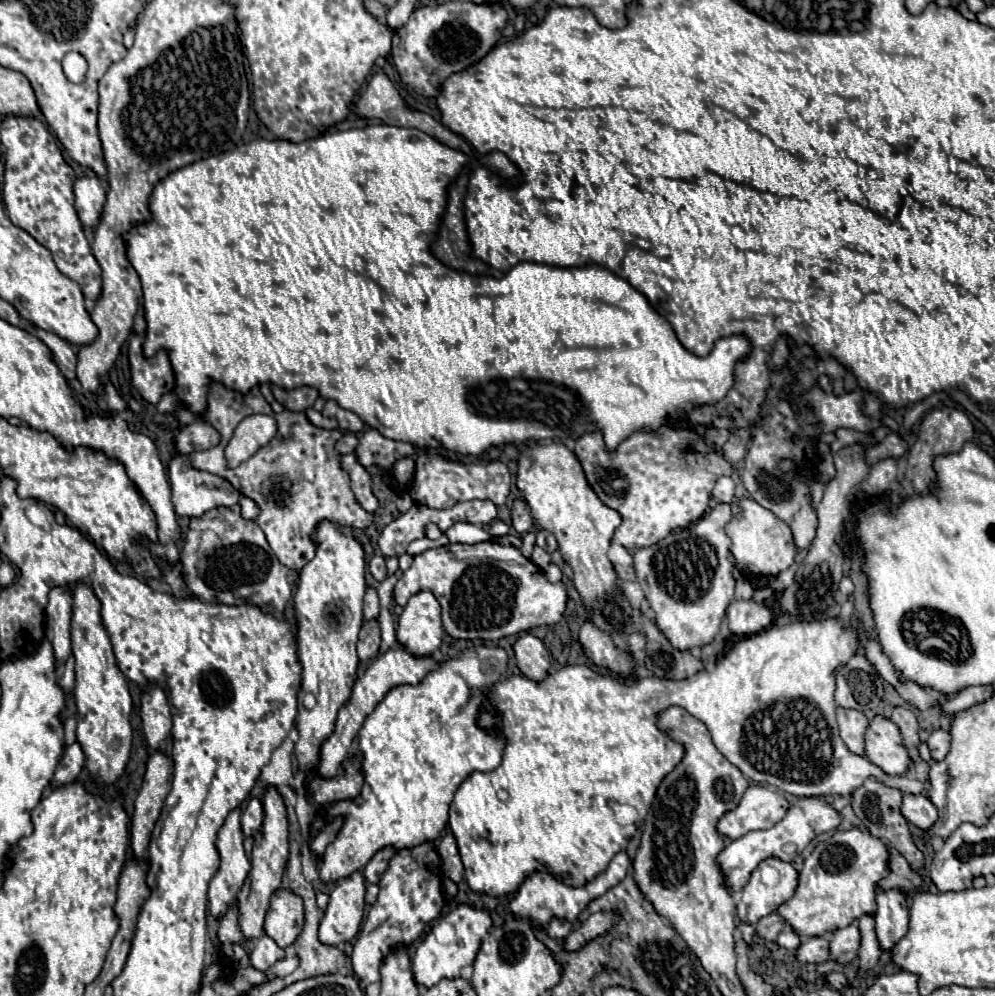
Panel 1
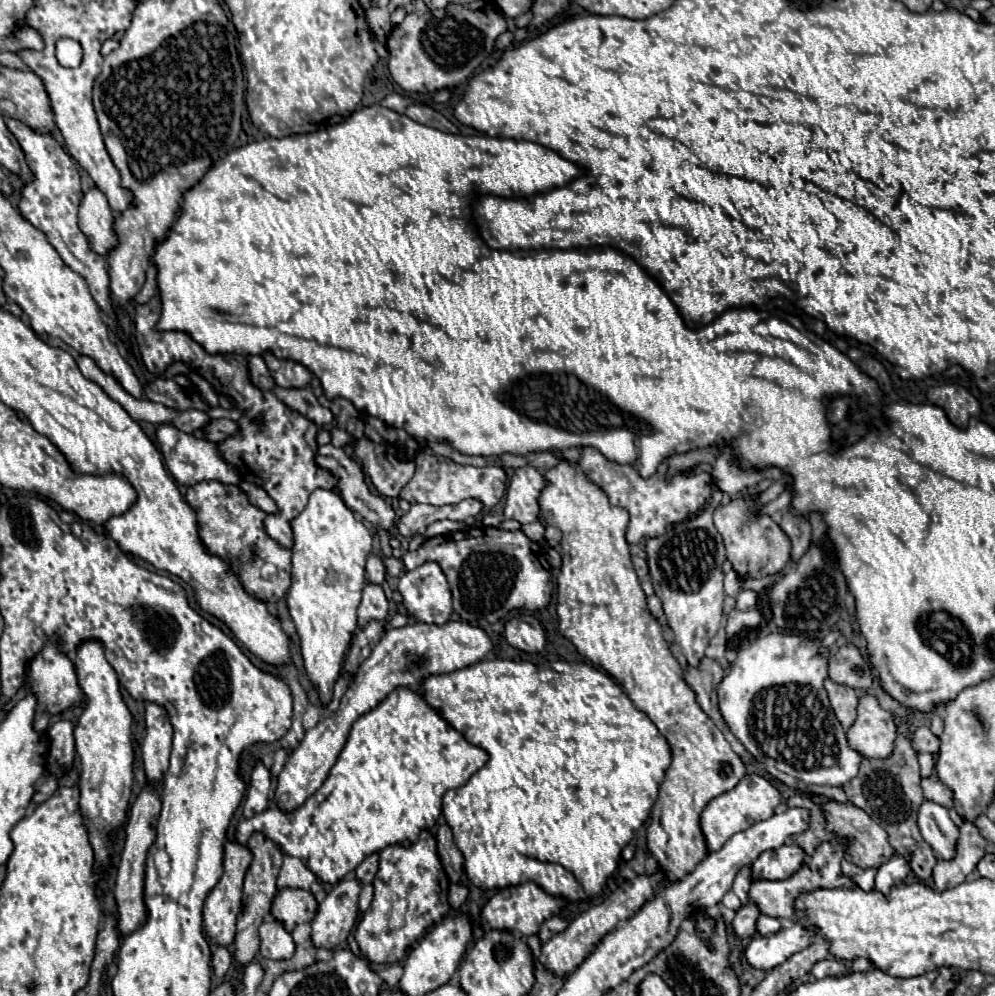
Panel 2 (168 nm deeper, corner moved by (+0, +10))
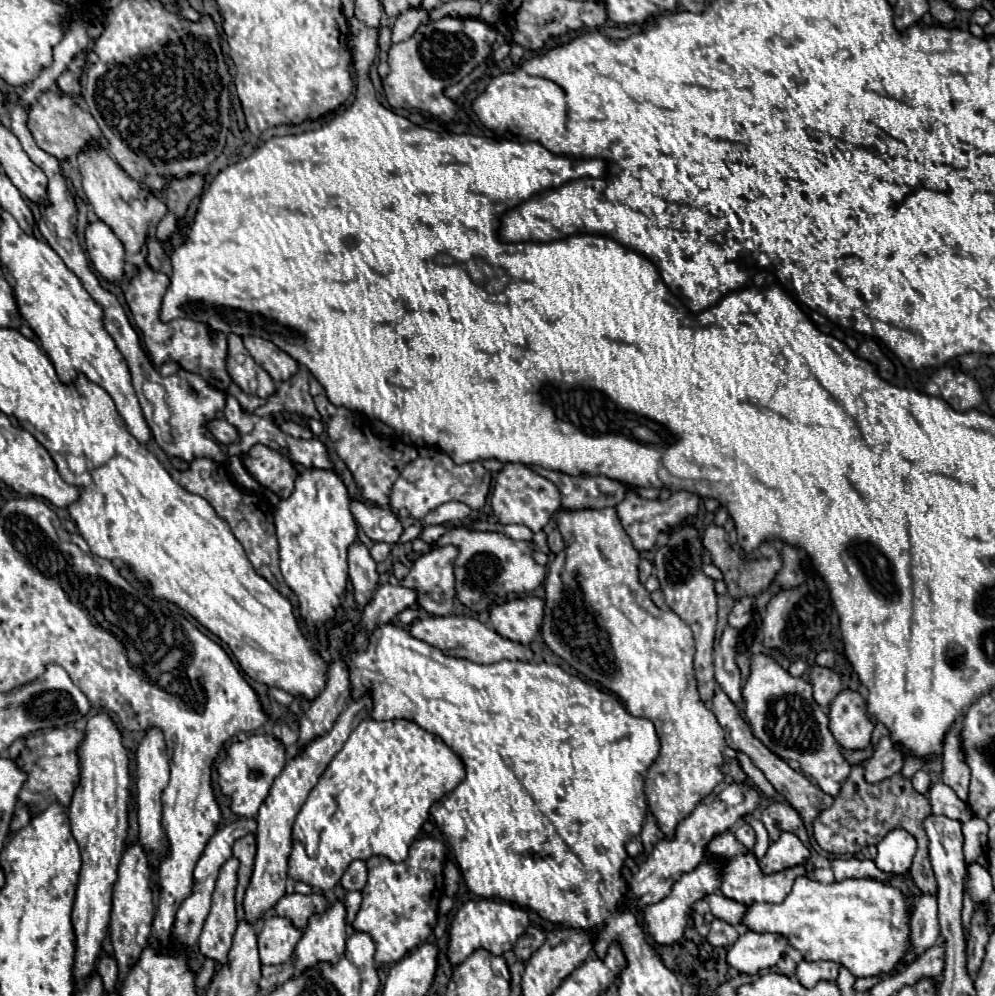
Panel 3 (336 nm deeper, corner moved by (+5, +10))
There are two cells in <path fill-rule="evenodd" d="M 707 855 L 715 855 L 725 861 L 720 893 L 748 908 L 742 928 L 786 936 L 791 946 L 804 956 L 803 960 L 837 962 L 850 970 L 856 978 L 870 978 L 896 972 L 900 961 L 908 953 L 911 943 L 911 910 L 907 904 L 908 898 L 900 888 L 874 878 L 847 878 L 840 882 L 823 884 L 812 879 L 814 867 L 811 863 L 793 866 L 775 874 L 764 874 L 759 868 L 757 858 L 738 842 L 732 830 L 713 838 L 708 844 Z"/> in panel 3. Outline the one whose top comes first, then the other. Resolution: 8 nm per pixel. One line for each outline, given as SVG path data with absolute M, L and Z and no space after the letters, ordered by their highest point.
M732 830L713 838L708 844L707 855L715 855L725 861L722 867L723 878L721 880L720 893L726 898L740 902L740 904L744 904L747 907L754 904L754 902L779 904L790 894L796 878L799 876L812 878L812 870L814 868L811 863L806 863L806 865L793 866L775 874L764 874L759 868L757 858L752 855L751 851L746 850L742 843L738 842Z
M806 876L796 878L790 894L779 904L754 902L748 906L742 928L753 932L782 934L791 946L799 950L808 961L832 961L844 966L856 978L870 978L879 974L896 972L900 961L908 953L910 941L911 910L907 897L900 888L874 878L847 878L840 882L823 884Z

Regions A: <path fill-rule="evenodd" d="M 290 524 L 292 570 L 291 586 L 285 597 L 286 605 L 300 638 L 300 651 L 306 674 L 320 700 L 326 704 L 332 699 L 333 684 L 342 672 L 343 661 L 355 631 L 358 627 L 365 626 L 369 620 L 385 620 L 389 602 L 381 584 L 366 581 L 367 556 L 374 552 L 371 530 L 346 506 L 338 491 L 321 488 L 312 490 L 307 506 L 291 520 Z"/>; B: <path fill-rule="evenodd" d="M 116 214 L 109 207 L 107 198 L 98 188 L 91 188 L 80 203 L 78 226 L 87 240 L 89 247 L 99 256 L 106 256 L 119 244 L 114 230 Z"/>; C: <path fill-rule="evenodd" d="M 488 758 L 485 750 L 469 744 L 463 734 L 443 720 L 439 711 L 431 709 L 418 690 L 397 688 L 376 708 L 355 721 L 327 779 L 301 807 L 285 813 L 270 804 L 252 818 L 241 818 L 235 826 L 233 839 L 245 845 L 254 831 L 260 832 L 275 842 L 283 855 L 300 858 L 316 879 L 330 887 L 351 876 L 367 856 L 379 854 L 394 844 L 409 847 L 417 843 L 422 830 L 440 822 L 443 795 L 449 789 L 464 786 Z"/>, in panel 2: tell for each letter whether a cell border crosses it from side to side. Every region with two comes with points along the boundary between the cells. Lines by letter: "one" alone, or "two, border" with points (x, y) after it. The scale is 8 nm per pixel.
A: two, border (365, 580), (363, 582), (361, 599), (357, 607), (358, 626)
B: one
C: one

